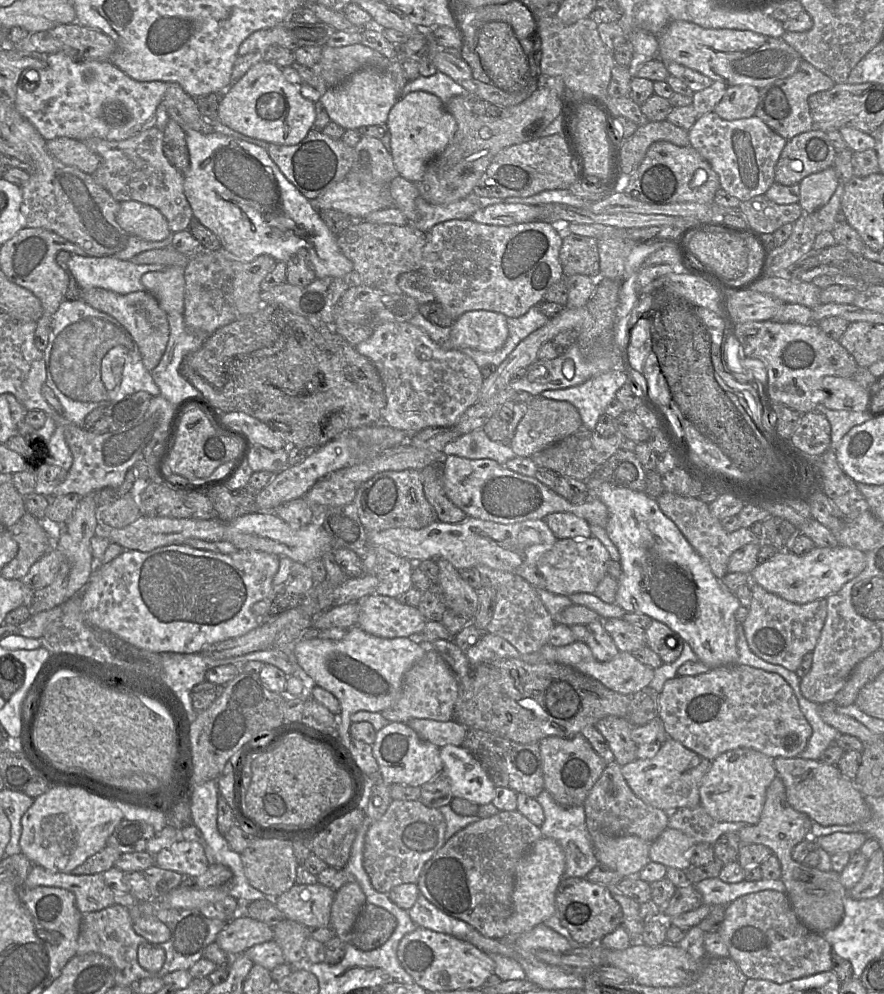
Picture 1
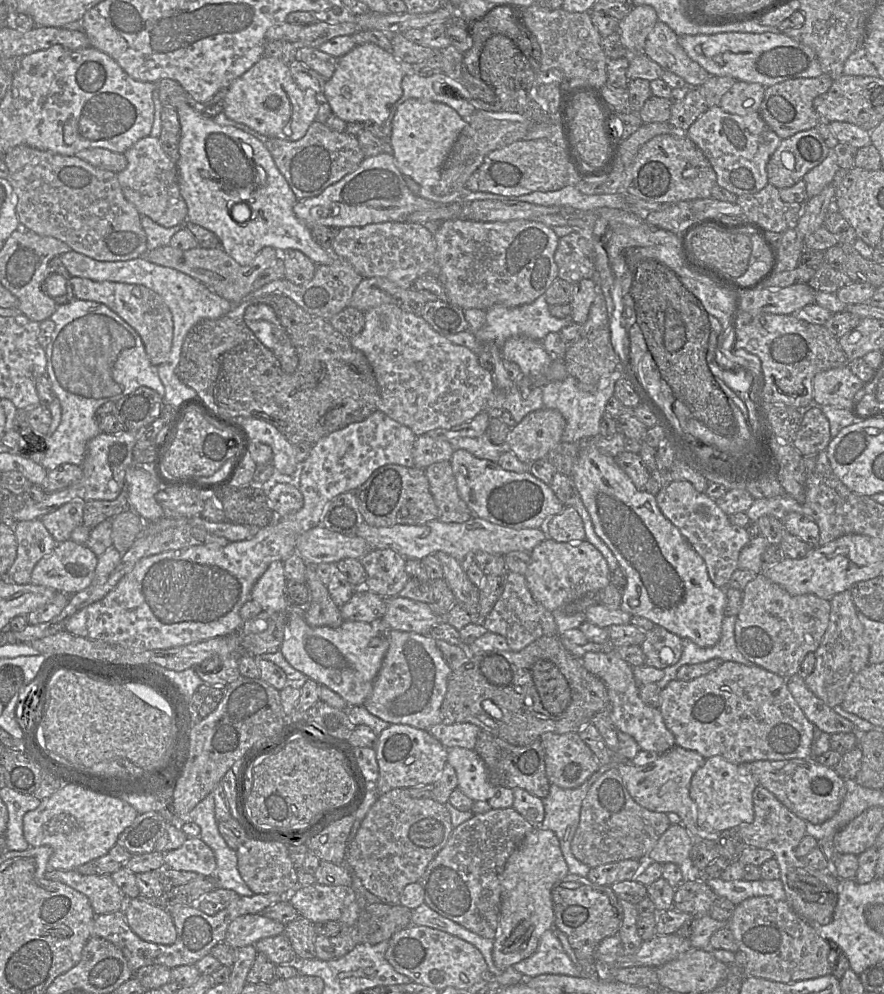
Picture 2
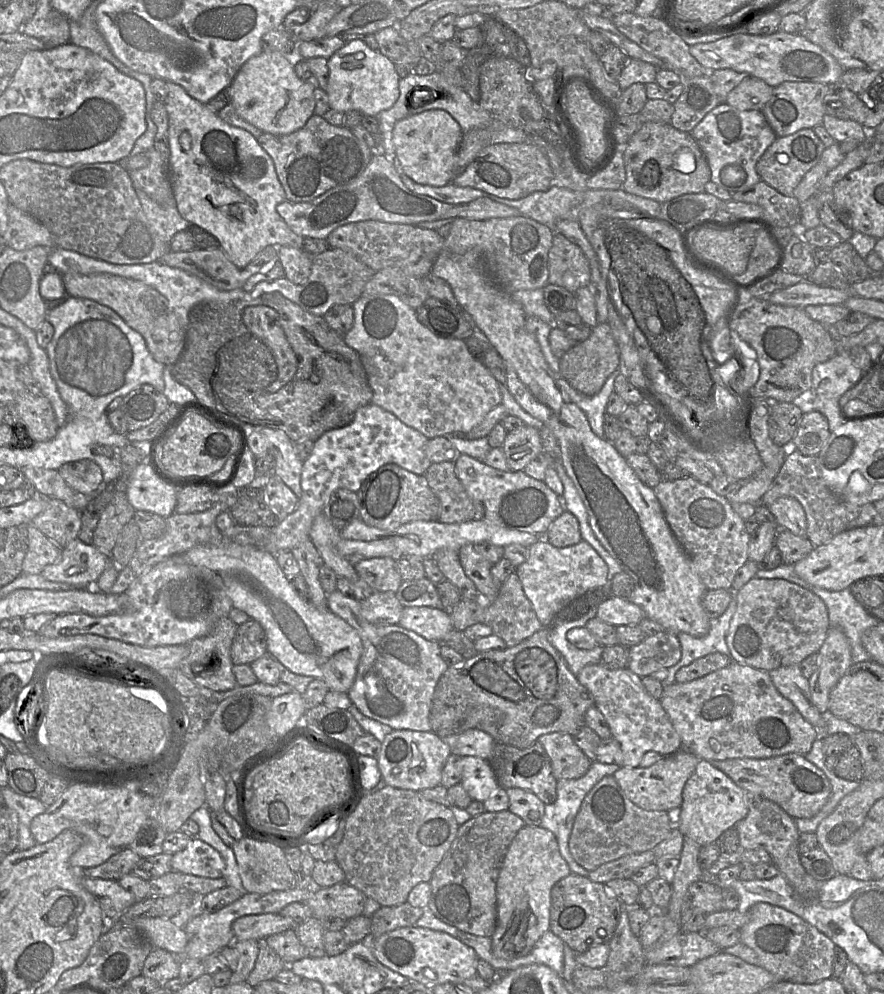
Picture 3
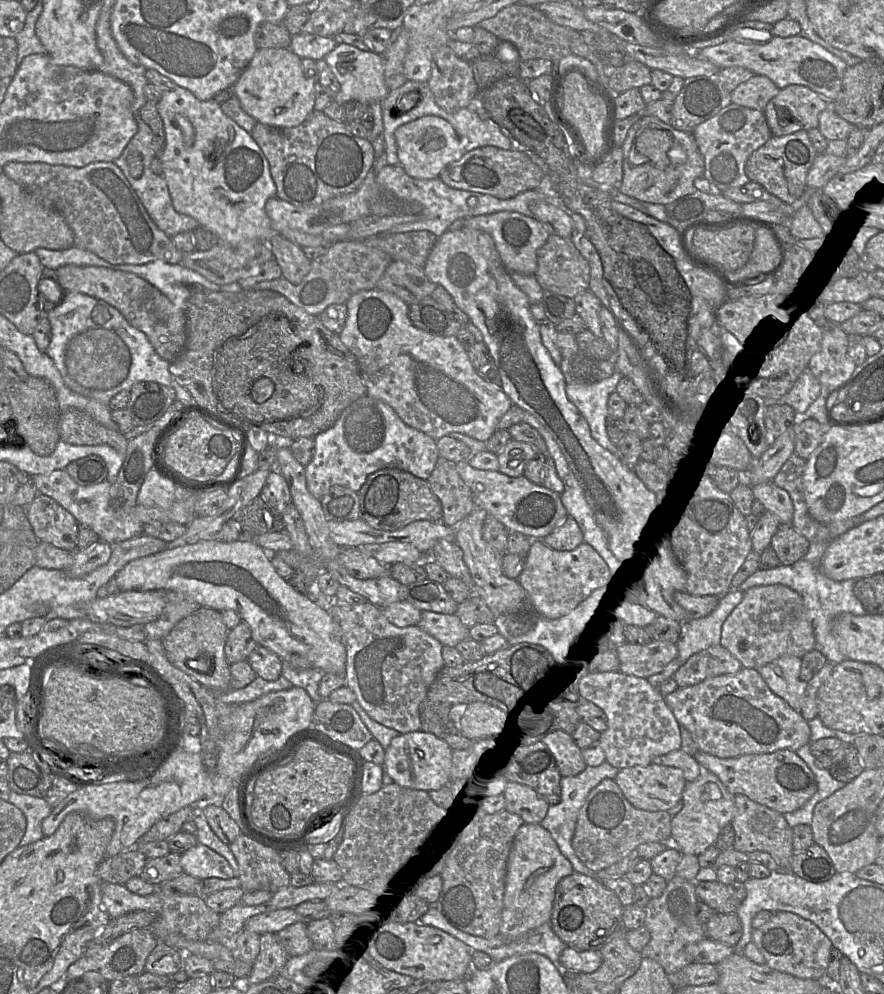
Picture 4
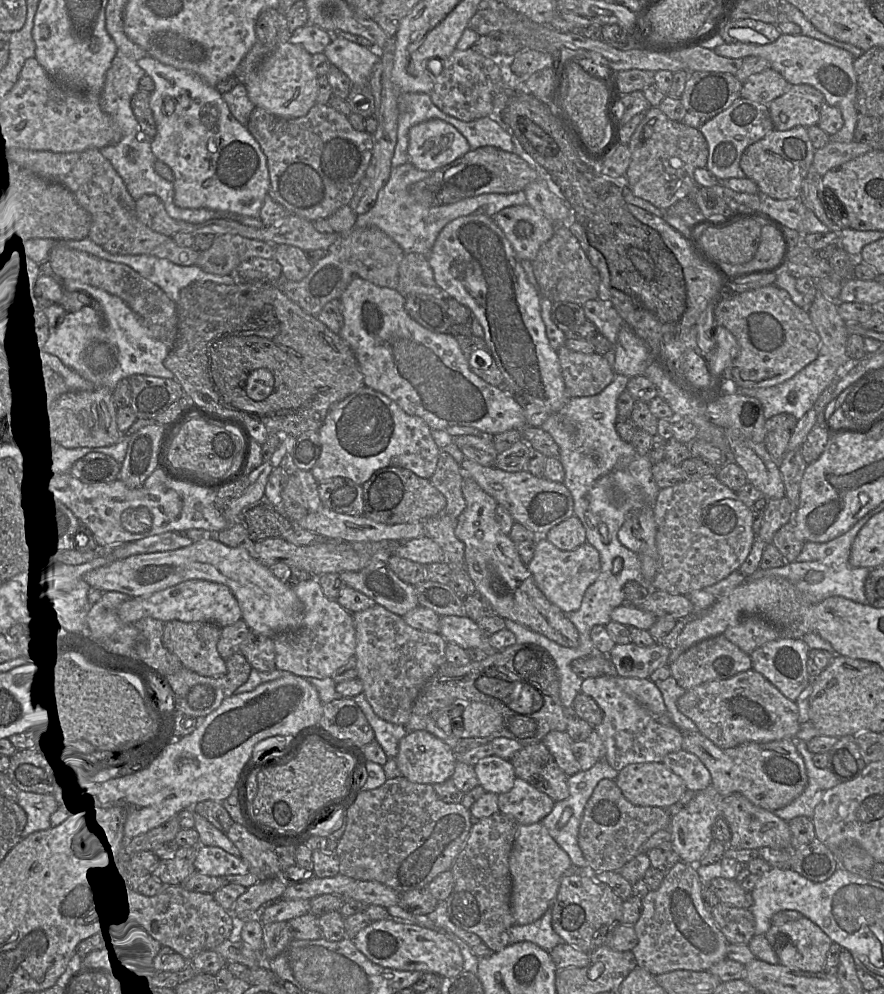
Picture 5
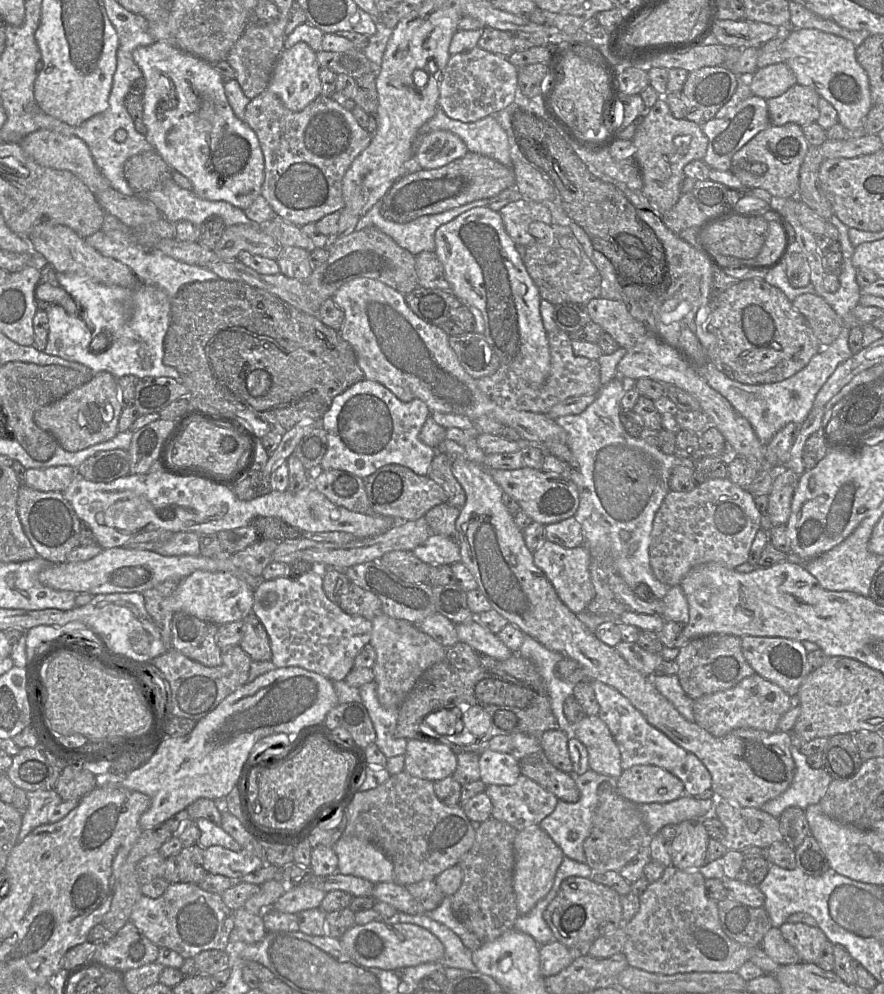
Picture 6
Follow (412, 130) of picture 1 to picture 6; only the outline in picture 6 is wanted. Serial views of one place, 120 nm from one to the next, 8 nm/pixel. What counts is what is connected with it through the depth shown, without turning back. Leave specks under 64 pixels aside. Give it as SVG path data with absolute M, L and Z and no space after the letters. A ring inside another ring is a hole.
M437 130L423 137L414 160L421 169L436 169L463 157L467 152L465 143L457 135Z

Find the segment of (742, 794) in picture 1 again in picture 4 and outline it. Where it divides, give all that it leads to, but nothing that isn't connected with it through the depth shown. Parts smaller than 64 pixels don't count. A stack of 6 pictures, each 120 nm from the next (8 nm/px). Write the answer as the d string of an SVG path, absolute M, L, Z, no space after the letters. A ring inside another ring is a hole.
M702 768L701 774L694 781L687 782L682 794L682 803L681 811L672 817L671 844L682 854L699 856L710 846L715 845L720 830L731 823L734 816L735 795L728 791L715 774Z

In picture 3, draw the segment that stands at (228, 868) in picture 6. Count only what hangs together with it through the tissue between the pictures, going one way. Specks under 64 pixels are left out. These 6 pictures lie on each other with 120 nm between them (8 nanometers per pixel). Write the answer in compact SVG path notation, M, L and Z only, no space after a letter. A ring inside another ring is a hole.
M191 837L187 846L172 855L172 870L206 878L220 878L225 861L220 853L198 837Z

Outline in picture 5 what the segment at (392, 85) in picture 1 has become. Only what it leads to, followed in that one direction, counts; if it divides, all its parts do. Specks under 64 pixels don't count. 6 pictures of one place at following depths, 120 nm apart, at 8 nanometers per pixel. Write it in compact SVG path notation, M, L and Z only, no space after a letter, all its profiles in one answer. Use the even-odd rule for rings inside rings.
M336 37L323 52L331 64L342 71L353 86L368 86L379 52L347 39Z

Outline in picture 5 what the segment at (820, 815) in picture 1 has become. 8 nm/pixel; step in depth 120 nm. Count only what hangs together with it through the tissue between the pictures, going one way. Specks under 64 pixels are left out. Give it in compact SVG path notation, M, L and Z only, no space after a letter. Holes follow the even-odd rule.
M699 731L683 733L682 750L695 754L711 775L711 785L722 795L741 794L755 806L774 812L795 800L807 785L807 773L794 739L767 743L746 742L721 749Z

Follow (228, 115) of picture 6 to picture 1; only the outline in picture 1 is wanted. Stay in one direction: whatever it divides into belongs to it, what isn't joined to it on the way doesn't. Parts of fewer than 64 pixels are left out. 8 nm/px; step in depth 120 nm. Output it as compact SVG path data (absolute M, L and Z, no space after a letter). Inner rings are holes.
M184 132L189 154L188 170L182 173L184 195L193 217L218 237L219 251L227 259L251 262L257 256L266 254L278 262L287 262L292 255L303 249L316 278L331 276L348 281L353 278L353 264L338 247L337 236L330 231L310 201L285 178L265 149L217 132Z

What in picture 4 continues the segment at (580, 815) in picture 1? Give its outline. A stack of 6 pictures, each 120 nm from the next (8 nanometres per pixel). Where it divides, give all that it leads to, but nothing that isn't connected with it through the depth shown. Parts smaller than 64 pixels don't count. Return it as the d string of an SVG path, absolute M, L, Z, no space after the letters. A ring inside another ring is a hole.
M604 761L599 766L587 766L582 772L575 776L561 778L561 800L558 804L550 805L545 818L540 823L543 828L547 829L553 840L557 843L562 854L570 861L575 872L584 875L594 875L577 857L573 846L572 839L574 836L576 822L580 809L589 795L590 791L604 779L615 779L619 769L613 767Z

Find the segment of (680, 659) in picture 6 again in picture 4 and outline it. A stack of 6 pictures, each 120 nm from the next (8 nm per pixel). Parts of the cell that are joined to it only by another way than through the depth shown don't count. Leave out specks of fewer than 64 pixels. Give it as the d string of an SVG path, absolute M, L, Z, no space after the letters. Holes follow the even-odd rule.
M719 644L693 654L679 667L673 679L678 688L687 687L710 677L735 674L742 668L731 652Z

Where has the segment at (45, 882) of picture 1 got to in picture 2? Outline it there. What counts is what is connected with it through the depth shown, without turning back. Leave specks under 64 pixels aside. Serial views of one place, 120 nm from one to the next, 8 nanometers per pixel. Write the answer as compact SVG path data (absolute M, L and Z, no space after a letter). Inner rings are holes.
M48 863L48 868L45 873L45 877L49 880L62 882L70 886L71 888L79 891L80 893L84 894L89 899L95 915L123 911L123 908L127 901L126 896L122 893L120 888L115 884L115 882L113 881L110 875L82 875L76 872L75 870L69 870L69 871L55 870L49 868L49 863Z

